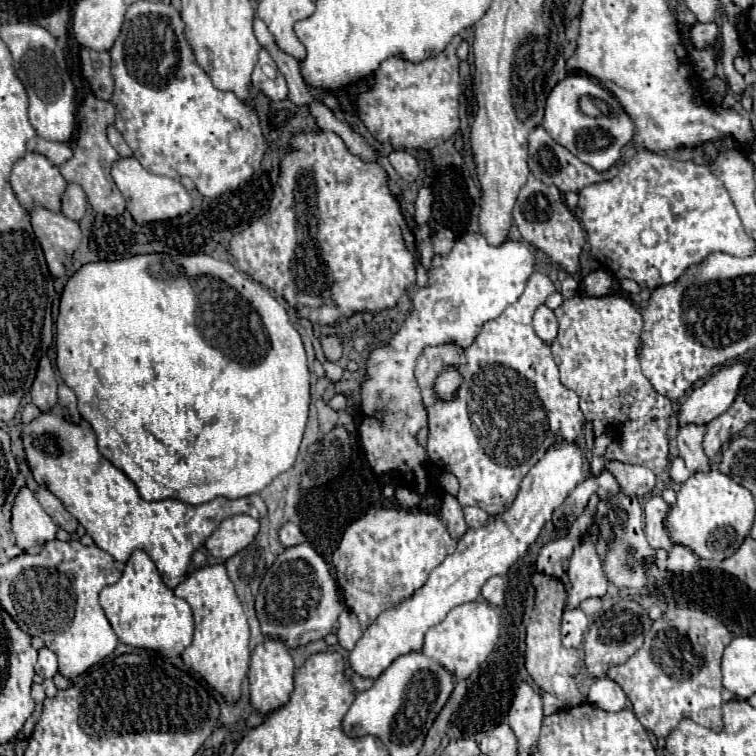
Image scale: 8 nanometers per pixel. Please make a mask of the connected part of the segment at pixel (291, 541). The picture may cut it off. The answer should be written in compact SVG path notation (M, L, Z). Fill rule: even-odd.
M287 522L287 524L281 528L281 532L279 532L279 540L281 540L281 544L283 544L285 548L289 548L289 546L297 546L297 544L305 542L305 536L301 534L299 526Z

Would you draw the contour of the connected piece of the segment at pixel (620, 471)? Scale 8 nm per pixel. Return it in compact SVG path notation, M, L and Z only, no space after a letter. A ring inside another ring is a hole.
M607 462L605 468L617 478L621 492L627 496L645 496L655 486L655 474L645 466L633 466L623 462Z

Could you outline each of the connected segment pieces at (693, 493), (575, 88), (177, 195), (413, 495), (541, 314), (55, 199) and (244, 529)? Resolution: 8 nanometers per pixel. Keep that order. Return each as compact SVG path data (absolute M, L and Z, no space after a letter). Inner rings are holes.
M711 468L709 472L695 472L681 484L677 502L671 508L665 526L675 544L691 548L699 558L721 562L737 552L741 542L749 536L755 520L755 502L751 492L733 482L727 474Z
M567 74L549 92L545 104L545 130L555 142L565 146L581 162L603 172L619 162L621 150L633 138L633 122L623 106L595 78L587 74Z
M129 156L129 158L119 158L113 166L111 166L111 176L117 184L117 188L121 190L125 202L127 202L127 210L131 212L135 222L153 222L153 220L167 220L167 218L177 218L185 212L191 210L191 196L187 194L187 190L181 186L179 180L173 180L169 176L157 176L147 172L137 158Z
M399 488L395 492L395 498L397 498L399 506L405 506L405 508L413 508L413 506L419 506L423 502L423 498L417 492L409 490L409 488Z
M541 304L533 316L533 328L539 338L543 338L545 342L553 342L557 336L557 318L553 310Z
M29 152L13 166L11 186L27 212L31 212L33 206L59 212L67 182L53 162L41 154Z
M235 514L225 518L217 530L205 540L205 548L221 560L231 558L245 546L249 546L259 532L259 522L249 514Z

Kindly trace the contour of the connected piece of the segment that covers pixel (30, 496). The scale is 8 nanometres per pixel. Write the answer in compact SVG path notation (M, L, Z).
M21 488L11 516L11 530L17 538L17 546L27 554L39 554L45 542L55 540L57 526L49 514L41 508L35 494L29 488Z

